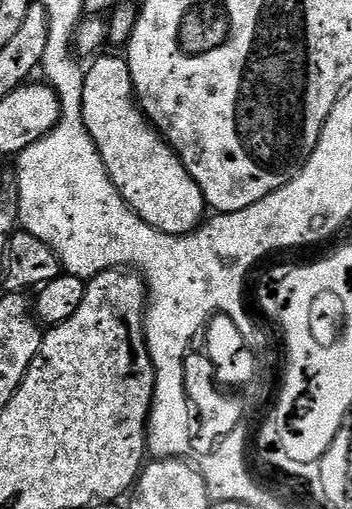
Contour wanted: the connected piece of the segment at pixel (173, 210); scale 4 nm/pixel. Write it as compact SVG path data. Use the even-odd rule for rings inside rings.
M99 56L93 62L95 65L86 69L84 79L82 118L90 131L90 138L96 143L114 186L134 208L136 215L140 215L140 219L156 231L173 237L185 237L203 224L207 216L204 195L192 175L188 175L182 166L177 153L155 132L144 116L135 100L132 75L125 56L106 56Z

